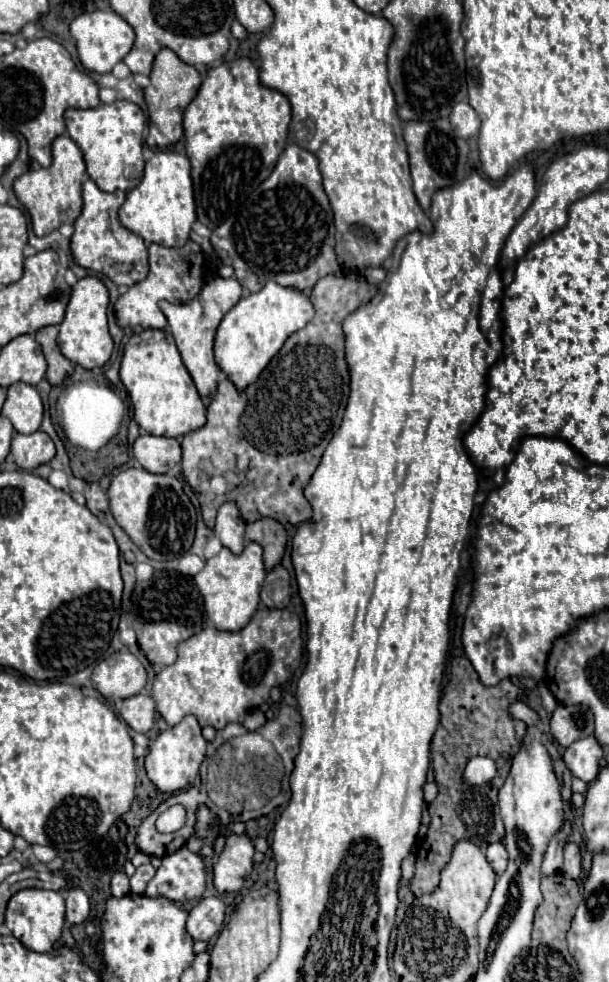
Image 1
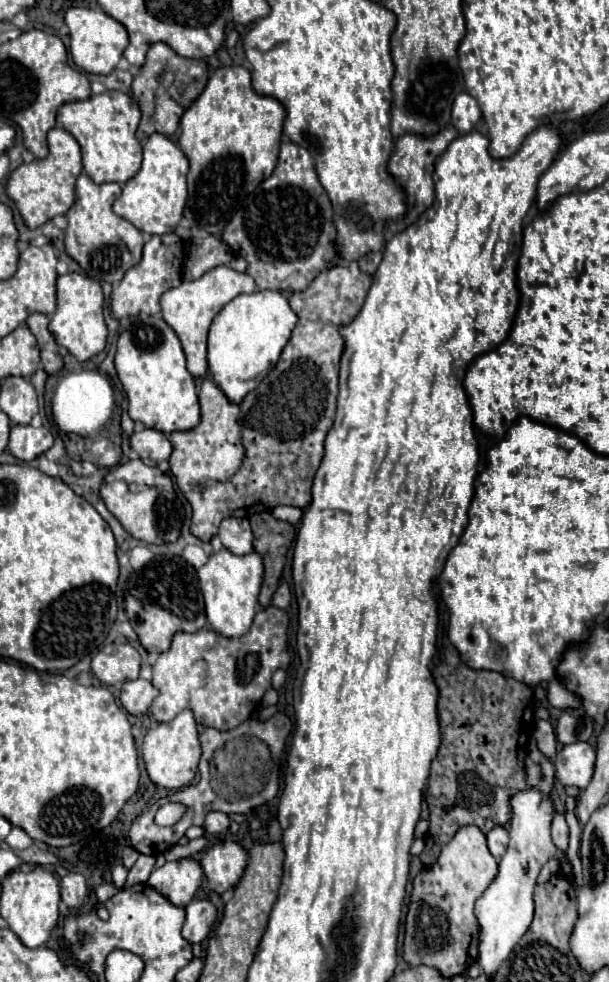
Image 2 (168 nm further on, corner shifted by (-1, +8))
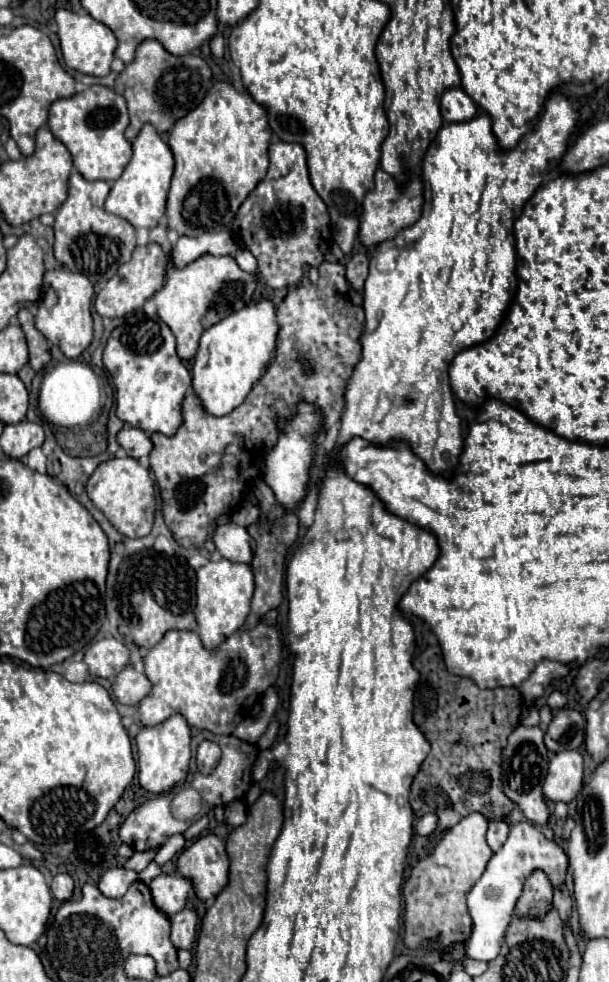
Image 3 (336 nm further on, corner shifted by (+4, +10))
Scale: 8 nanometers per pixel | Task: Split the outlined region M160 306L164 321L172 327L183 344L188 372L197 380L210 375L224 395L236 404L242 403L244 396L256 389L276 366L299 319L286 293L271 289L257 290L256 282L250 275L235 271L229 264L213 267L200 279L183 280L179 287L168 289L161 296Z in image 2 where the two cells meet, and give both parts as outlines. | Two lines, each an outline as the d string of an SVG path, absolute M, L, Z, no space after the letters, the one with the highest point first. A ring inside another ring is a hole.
M229 264L213 267L204 273L200 279L185 281L179 287L168 289L161 296L160 306L164 321L172 327L183 344L187 369L197 380L210 375L207 359L207 340L210 325L214 317L220 313L228 302L238 295L255 293L257 285L246 272L239 272L229 267Z
M271 289L238 295L214 317L207 340L209 372L232 403L242 403L244 396L256 389L276 366L298 319L288 295Z

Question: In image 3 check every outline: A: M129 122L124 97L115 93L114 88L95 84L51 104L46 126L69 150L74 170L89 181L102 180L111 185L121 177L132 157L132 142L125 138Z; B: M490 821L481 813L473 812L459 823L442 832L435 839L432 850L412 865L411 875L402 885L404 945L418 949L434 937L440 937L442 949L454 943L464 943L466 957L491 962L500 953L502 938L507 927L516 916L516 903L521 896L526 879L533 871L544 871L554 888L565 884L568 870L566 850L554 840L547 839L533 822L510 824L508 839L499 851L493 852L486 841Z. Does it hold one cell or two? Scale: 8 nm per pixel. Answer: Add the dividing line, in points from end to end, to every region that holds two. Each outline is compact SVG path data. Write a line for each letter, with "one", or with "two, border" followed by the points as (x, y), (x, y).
A: one
B: two, border (494, 852), (465, 897), (467, 910), (471, 917), (471, 929), (470, 935), (464, 944)

